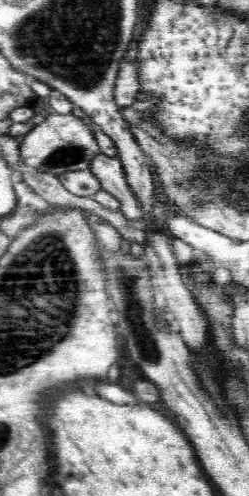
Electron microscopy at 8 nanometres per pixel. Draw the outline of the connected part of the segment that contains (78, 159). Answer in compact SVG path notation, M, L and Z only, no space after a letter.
M53 111L45 121L30 128L23 136L23 141L19 145L21 162L57 177L68 171L89 169L94 158L101 153L93 134L94 124L87 115L76 117L72 113L62 115Z

